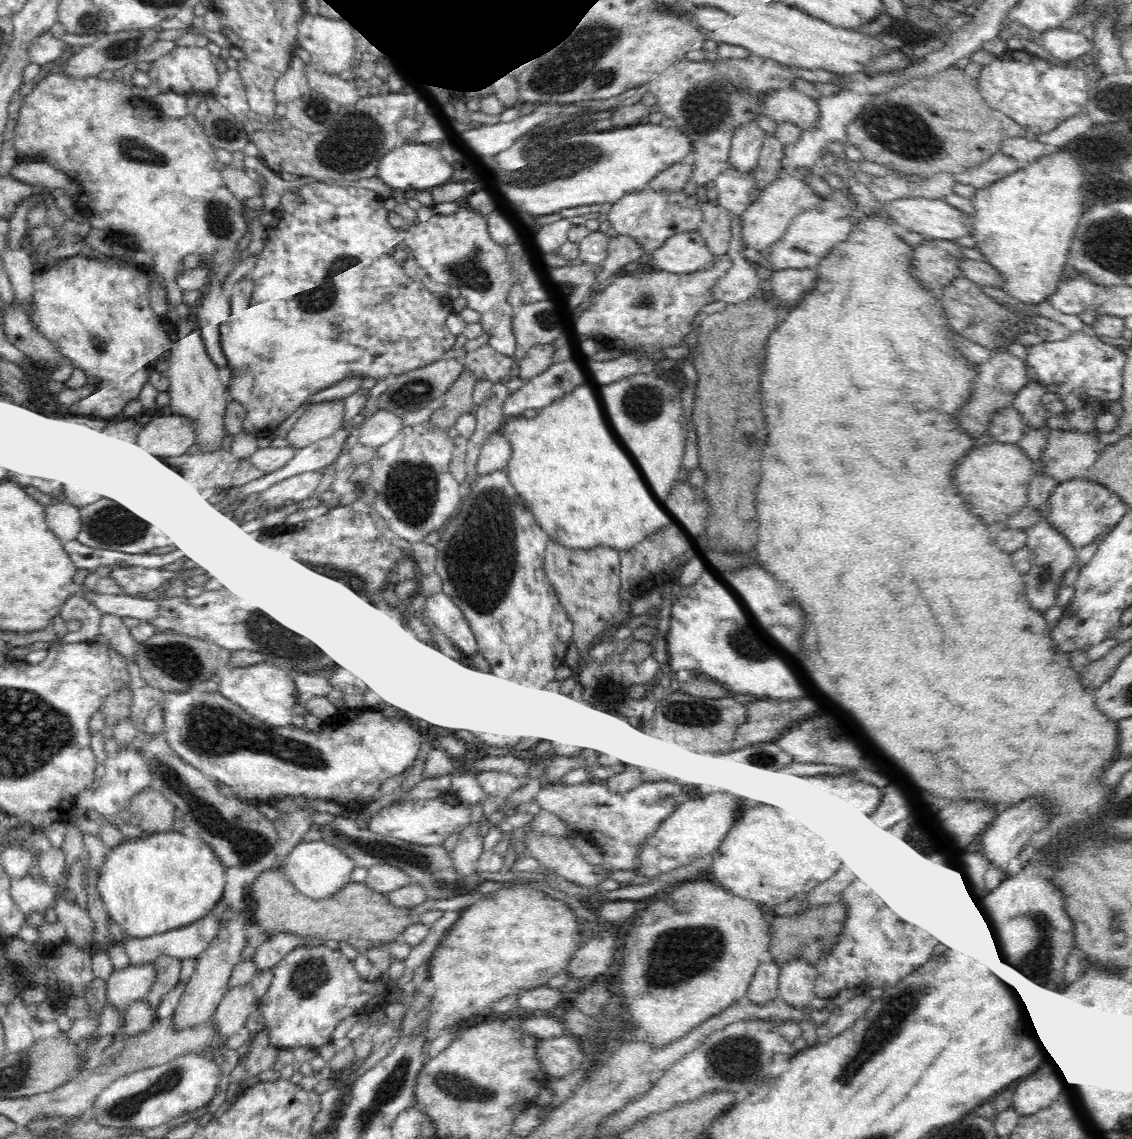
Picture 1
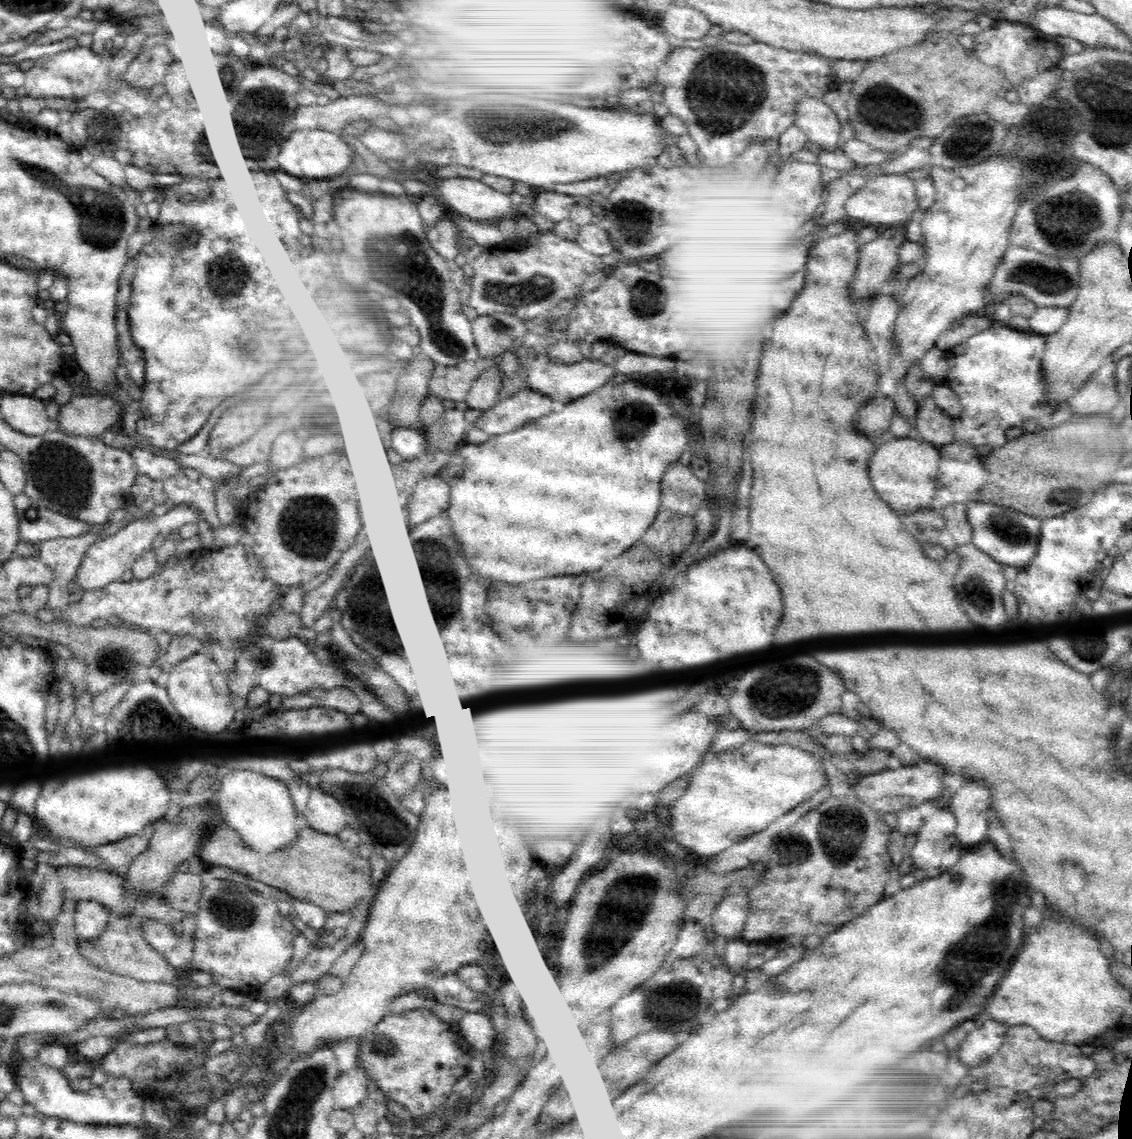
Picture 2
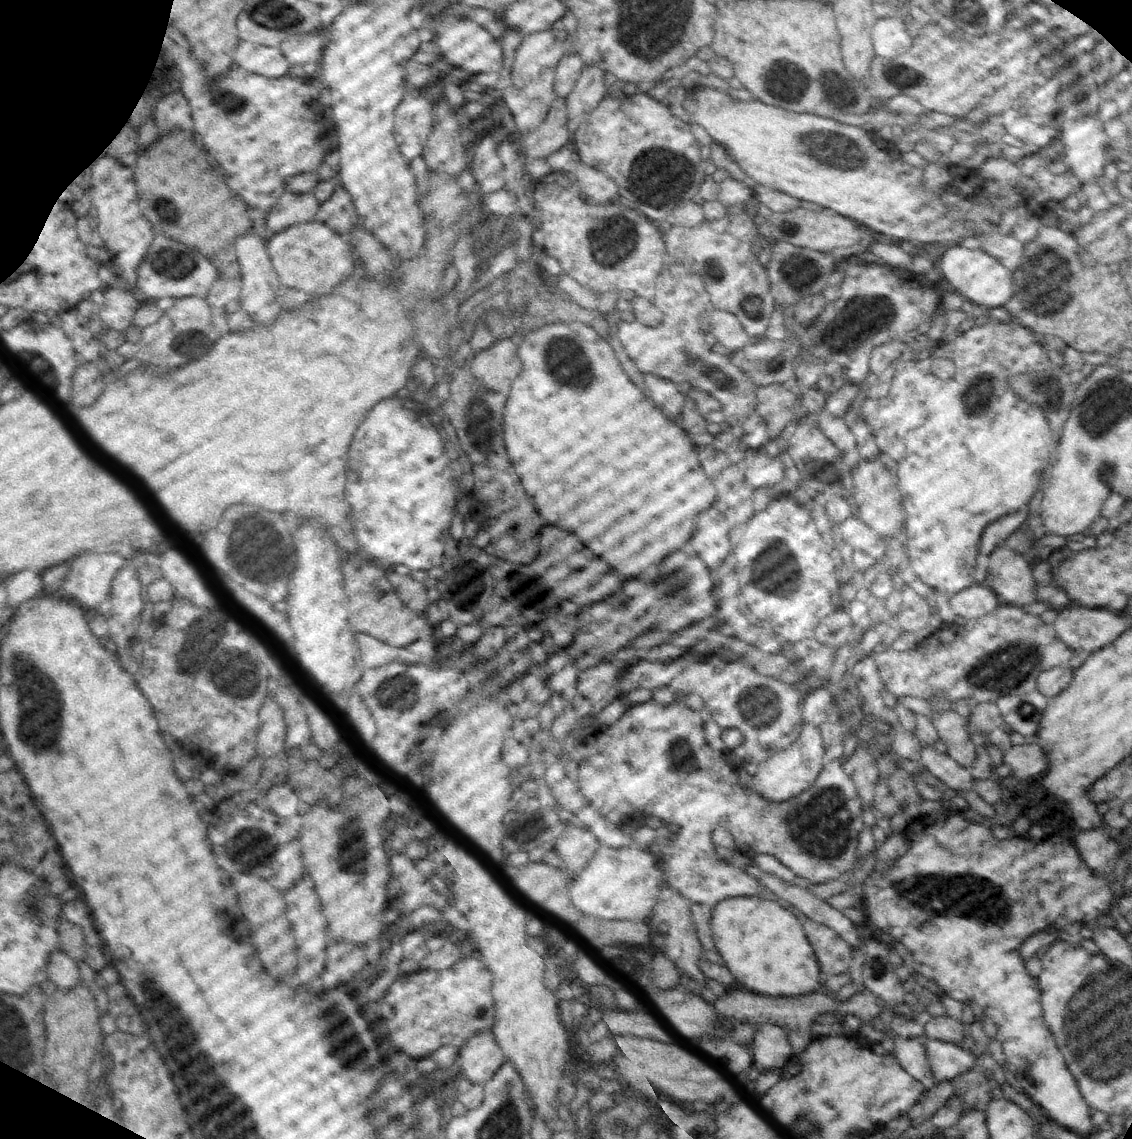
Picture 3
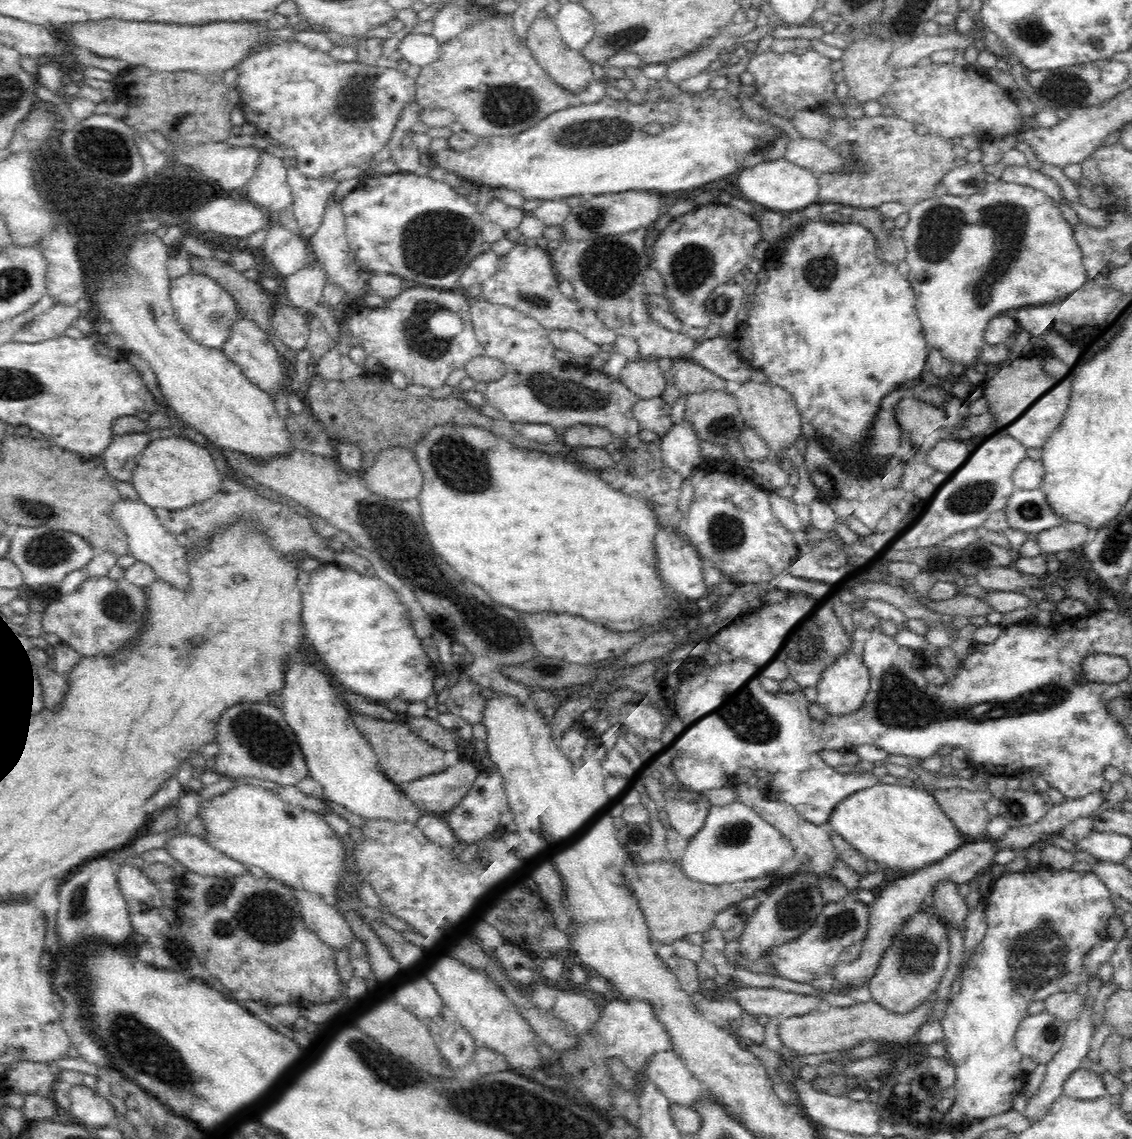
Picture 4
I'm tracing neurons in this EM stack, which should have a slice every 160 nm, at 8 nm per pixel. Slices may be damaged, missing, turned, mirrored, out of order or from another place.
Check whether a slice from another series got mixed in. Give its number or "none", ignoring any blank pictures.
none

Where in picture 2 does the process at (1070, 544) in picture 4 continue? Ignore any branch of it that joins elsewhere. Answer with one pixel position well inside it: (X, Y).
(3, 597)

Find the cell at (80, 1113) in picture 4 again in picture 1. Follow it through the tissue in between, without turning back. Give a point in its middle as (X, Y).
(1035, 1093)

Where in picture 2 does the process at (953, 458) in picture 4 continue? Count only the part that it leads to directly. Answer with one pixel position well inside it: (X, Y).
(159, 468)

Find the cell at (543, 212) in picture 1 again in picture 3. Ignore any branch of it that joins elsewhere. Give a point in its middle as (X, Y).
(817, 160)

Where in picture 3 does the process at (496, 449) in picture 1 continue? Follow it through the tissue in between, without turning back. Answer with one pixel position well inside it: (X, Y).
(710, 539)

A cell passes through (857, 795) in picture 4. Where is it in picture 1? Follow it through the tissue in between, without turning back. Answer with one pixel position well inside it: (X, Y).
(171, 881)

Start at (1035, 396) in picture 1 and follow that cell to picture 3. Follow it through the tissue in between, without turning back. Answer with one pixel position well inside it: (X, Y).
(291, 210)

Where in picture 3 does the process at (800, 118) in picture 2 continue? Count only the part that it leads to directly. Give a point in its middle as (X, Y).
(540, 13)

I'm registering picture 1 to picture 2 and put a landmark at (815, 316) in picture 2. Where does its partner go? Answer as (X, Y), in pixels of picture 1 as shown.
(844, 320)

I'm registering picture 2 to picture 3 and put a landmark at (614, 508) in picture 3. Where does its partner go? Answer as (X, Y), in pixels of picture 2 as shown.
(511, 537)

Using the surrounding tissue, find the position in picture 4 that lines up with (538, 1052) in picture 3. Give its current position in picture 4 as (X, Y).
(717, 1051)

